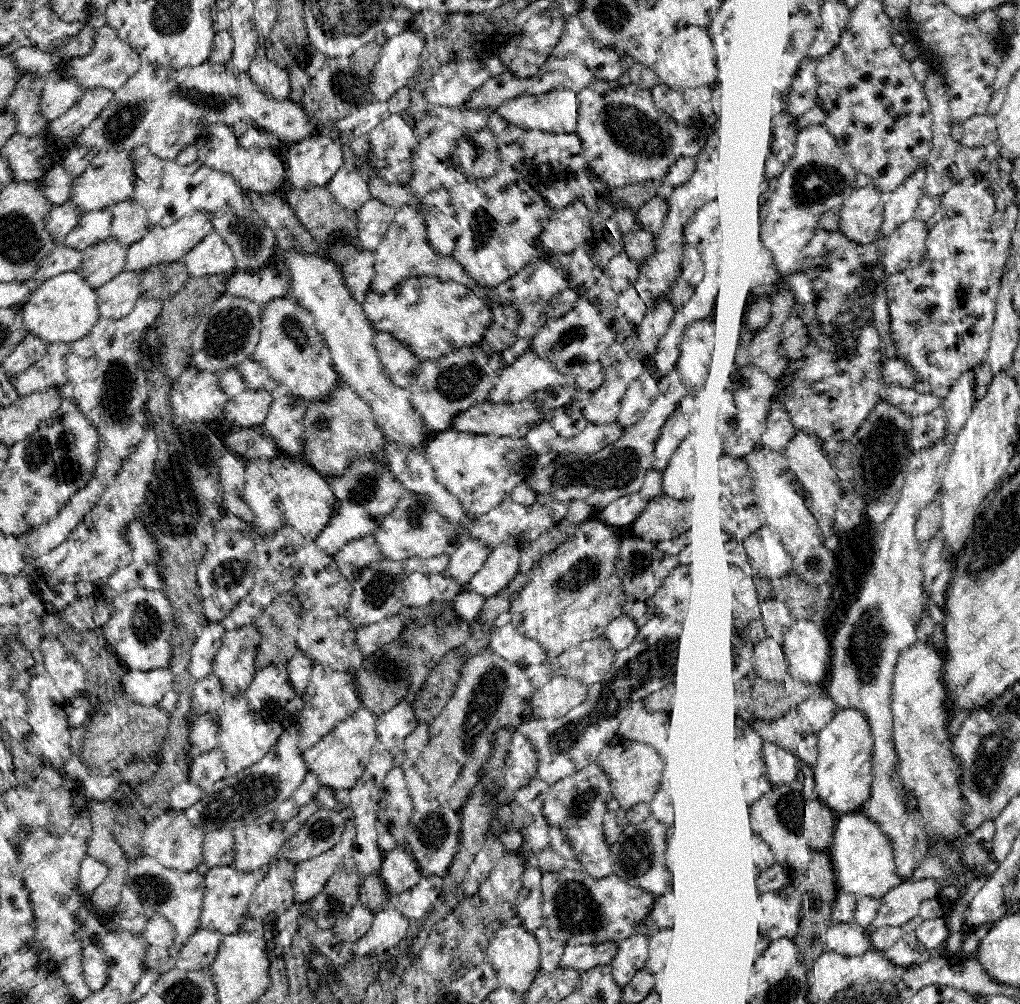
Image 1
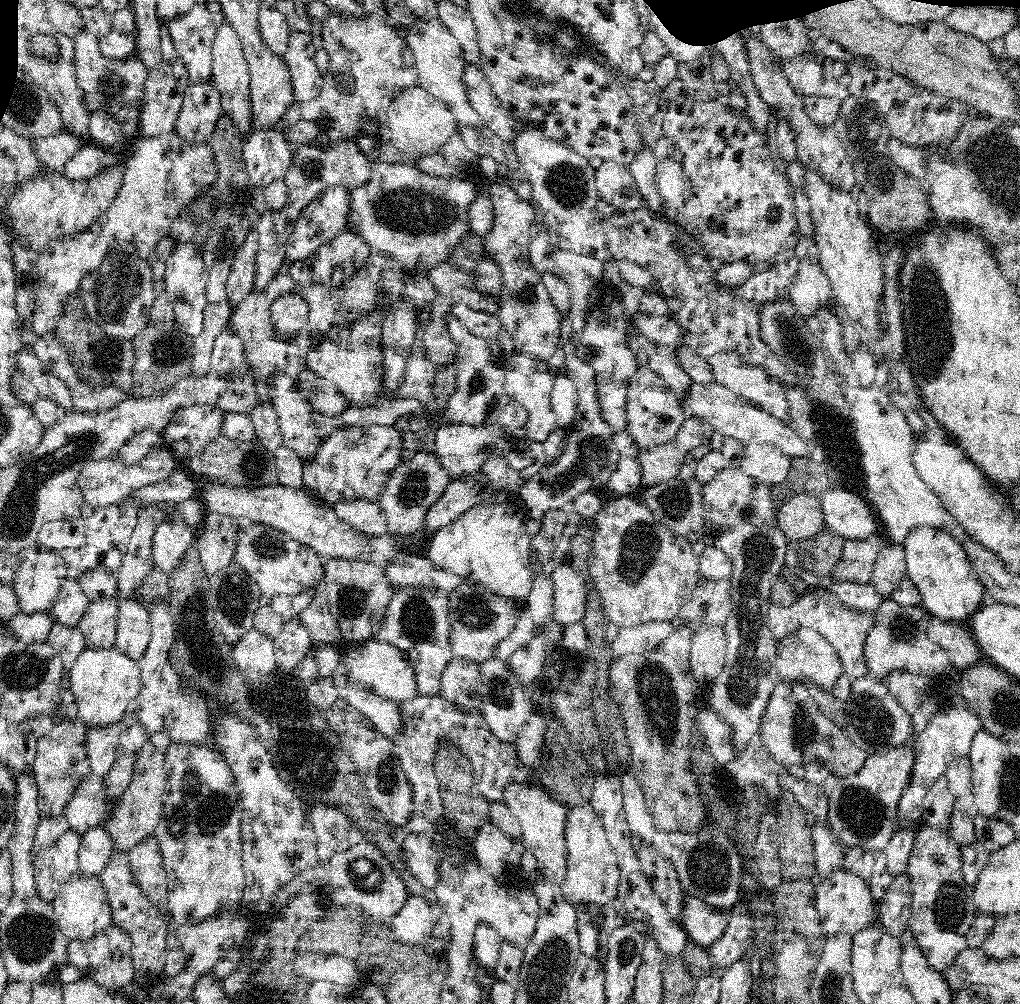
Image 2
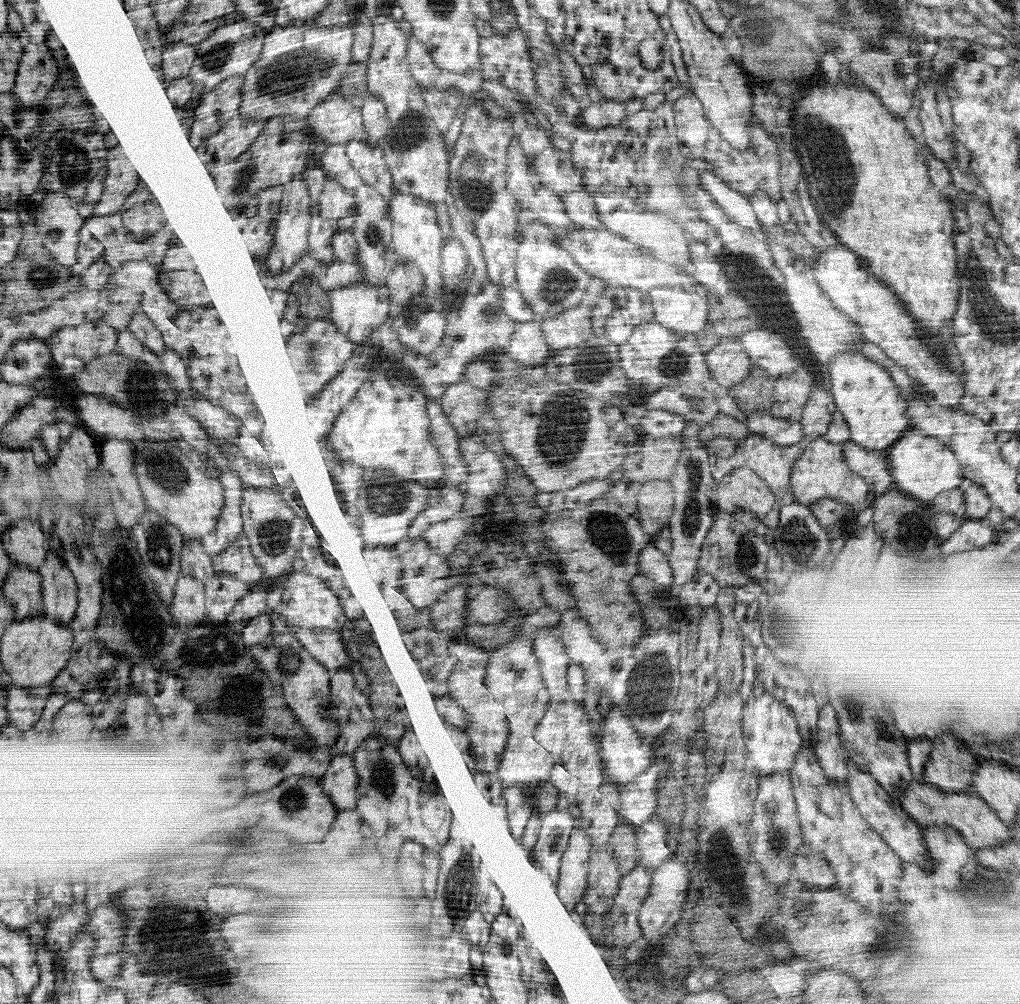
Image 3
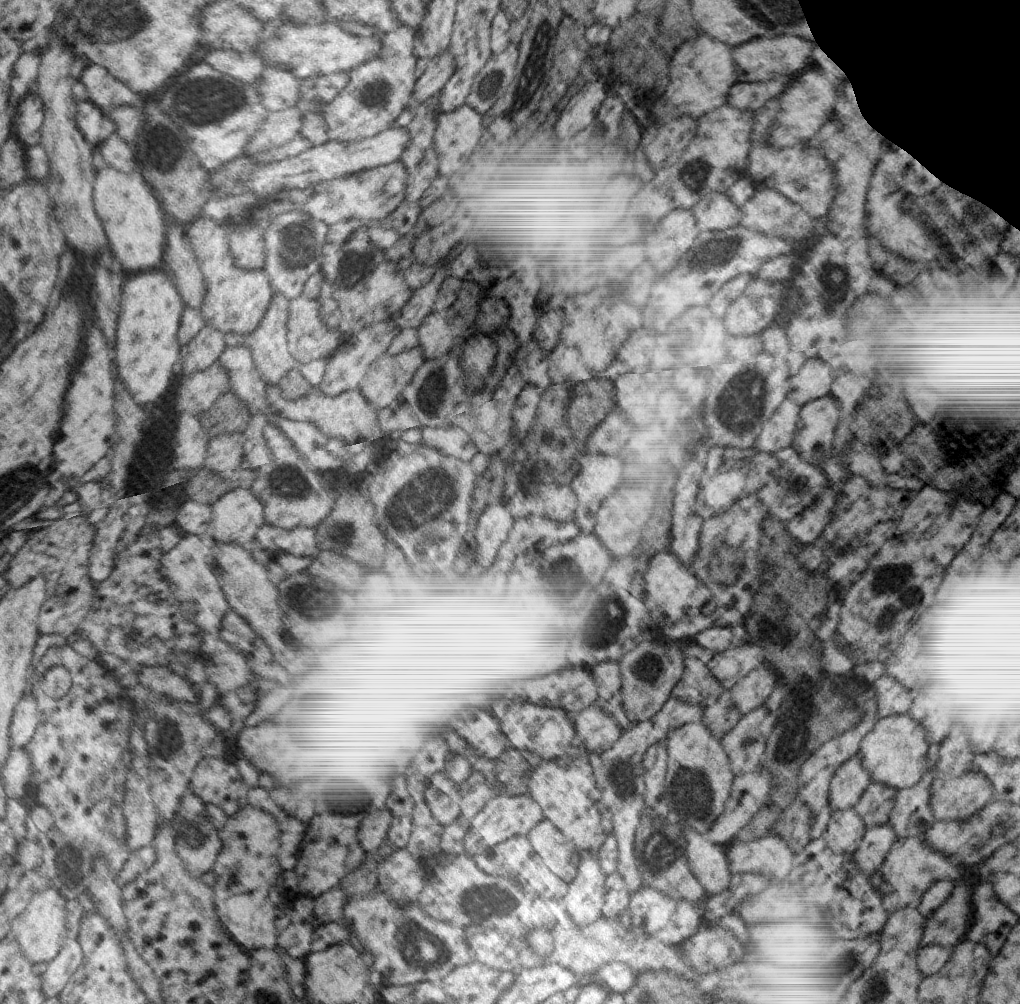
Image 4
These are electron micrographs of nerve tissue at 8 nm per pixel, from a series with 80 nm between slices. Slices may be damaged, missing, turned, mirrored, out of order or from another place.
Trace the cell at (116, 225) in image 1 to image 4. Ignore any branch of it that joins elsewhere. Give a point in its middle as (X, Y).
(844, 830)

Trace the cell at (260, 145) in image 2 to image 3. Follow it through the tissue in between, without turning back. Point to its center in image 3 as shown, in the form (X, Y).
(179, 61)

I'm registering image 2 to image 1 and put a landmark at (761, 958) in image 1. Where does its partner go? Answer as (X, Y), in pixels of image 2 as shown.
(975, 772)

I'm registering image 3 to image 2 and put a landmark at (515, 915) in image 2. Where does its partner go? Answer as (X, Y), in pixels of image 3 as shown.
(433, 821)

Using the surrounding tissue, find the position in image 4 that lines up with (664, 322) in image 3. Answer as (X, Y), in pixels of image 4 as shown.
(260, 512)

